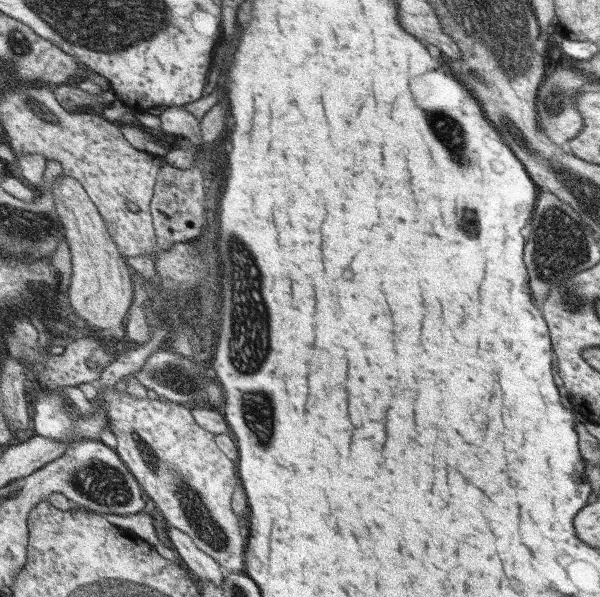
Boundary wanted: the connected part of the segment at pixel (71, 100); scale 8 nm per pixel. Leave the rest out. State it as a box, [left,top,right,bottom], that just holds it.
[53,84,118,112]

